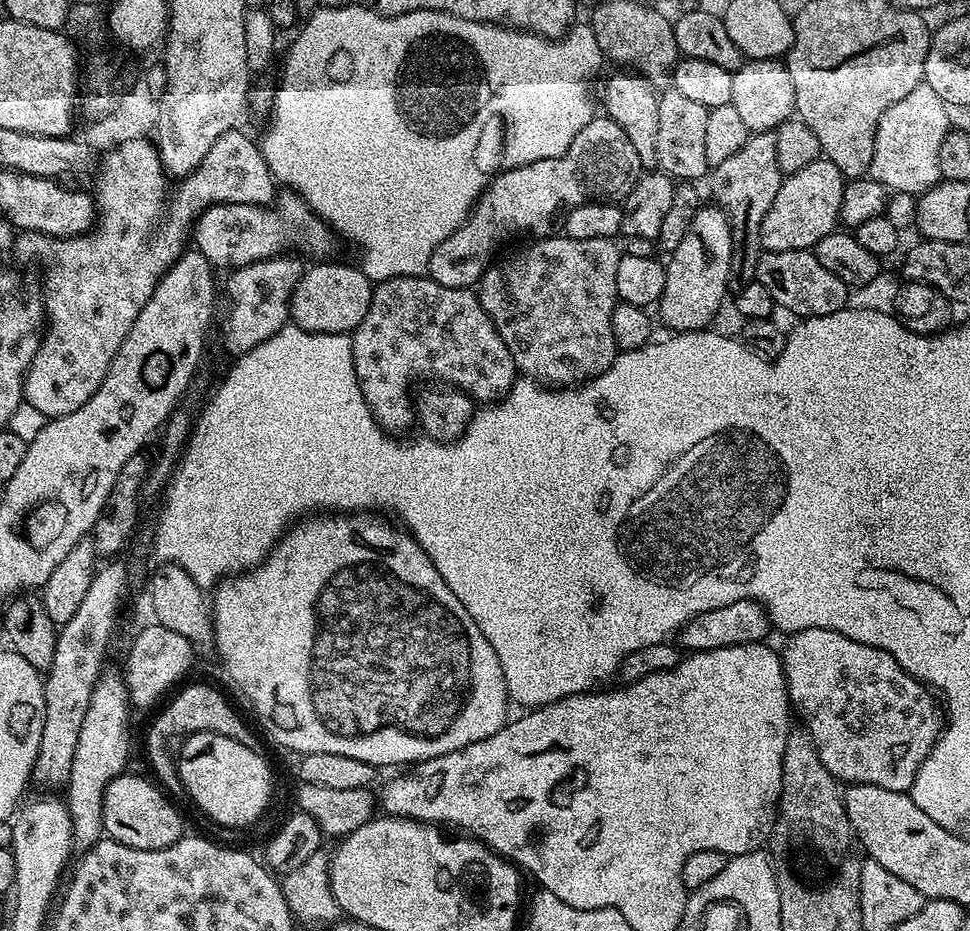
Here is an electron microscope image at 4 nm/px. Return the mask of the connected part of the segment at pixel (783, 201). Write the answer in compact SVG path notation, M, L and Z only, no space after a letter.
M819 158L810 162L808 166L802 166L800 170L792 175L785 175L780 181L780 189L777 196L774 197L774 203L770 205L770 210L766 210L766 218L762 222L762 230L760 231L760 246L765 252L781 252L782 250L812 250L815 245L822 241L831 232L837 231L840 224L840 206L844 201L844 175L838 170L838 166L834 166L834 162L830 162L827 158Z

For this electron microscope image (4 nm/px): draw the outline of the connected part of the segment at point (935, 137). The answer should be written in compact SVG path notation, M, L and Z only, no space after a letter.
M926 83L914 86L902 102L894 102L878 122L874 138L874 156L870 158L868 176L880 186L895 192L921 194L939 184L942 177L938 166L938 146L948 137L949 105L944 103Z

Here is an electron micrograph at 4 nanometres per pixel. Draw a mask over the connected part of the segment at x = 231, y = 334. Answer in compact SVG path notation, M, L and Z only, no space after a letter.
M288 254L253 262L233 269L227 275L228 302L222 320L222 344L233 356L244 355L287 325L290 295L294 287L284 280L284 264L288 264Z

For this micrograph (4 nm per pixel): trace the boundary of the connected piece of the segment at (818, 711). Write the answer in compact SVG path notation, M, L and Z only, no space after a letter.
M807 628L791 633L780 652L780 665L784 667L784 677L788 687L788 702L793 713L800 715L799 723L805 732L810 734L814 746L818 752L818 758L822 758L822 766L837 781L845 785L869 784L870 786L882 786L882 790L894 790L895 792L908 792L912 787L914 778L930 750L936 745L936 740L942 731L942 708L934 695L933 689L916 680L886 650L878 650L874 646L866 646L859 640L850 638L846 632L835 632L825 628Z

